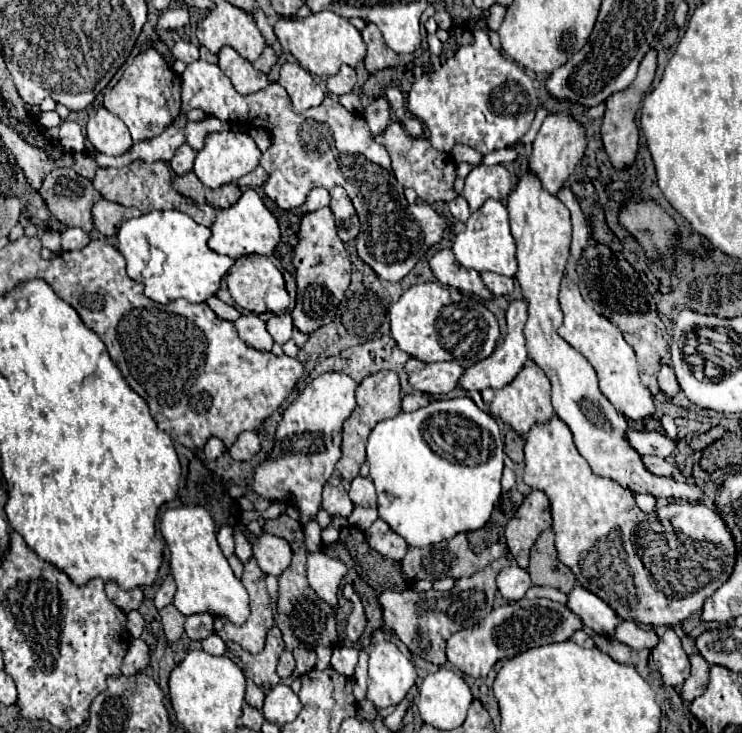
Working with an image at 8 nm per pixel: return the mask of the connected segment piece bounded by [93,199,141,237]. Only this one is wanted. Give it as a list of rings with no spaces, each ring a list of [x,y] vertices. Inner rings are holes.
[[[101,199],[101,201],[97,201],[93,205],[93,223],[95,223],[95,229],[99,233],[103,233],[105,237],[115,235],[119,231],[119,227],[127,219],[139,217],[139,215],[141,215],[141,211],[135,209],[135,207],[127,209],[127,207],[119,205],[119,203],[111,203],[111,201],[105,201],[105,199]]]

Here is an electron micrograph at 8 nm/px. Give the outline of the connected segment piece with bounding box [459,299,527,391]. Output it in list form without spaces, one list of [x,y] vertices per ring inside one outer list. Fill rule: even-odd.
[[[513,299],[509,303],[507,309],[507,337],[503,341],[503,345],[499,345],[495,349],[495,353],[491,357],[487,357],[487,361],[479,361],[479,365],[471,365],[469,369],[463,371],[463,377],[459,377],[459,387],[467,389],[467,391],[481,391],[481,389],[499,389],[505,387],[507,383],[511,383],[515,379],[515,375],[523,369],[525,361],[527,361],[527,347],[525,347],[525,337],[521,333],[521,327],[527,321],[527,301],[523,299]]]

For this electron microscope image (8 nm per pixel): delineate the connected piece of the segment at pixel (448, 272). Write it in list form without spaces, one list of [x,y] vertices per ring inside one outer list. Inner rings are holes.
[[[449,247],[437,249],[429,259],[429,267],[431,267],[433,275],[437,277],[437,281],[443,285],[455,287],[459,291],[475,293],[479,297],[491,297],[491,291],[483,285],[479,273],[475,269],[467,269],[467,267],[459,265]]]

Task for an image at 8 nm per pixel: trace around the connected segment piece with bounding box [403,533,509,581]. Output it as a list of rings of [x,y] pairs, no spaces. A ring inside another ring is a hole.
[[[459,533],[455,535],[453,539],[447,539],[447,541],[441,541],[437,545],[429,545],[429,547],[409,547],[407,551],[407,557],[403,559],[403,573],[411,579],[411,581],[419,581],[419,579],[429,579],[429,581],[435,581],[435,579],[443,579],[443,577],[469,577],[477,571],[481,571],[485,565],[493,563],[495,559],[507,555],[509,549],[505,543],[493,543],[491,547],[487,547],[481,555],[475,555],[467,543],[467,537],[465,533]]]

